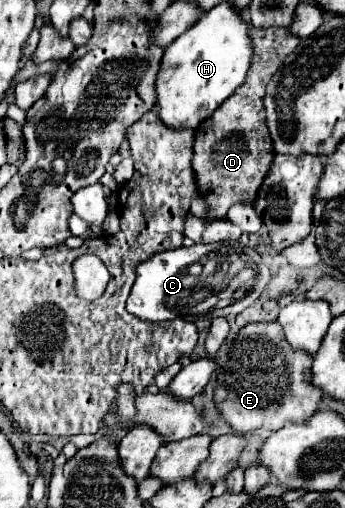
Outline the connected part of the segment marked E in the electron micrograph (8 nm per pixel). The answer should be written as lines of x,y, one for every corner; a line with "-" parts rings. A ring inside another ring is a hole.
251,322
233,338
227,356
217,356
215,406
235,432
279,430
287,422
307,422
323,392
309,382
313,358
293,350
283,336
279,322

